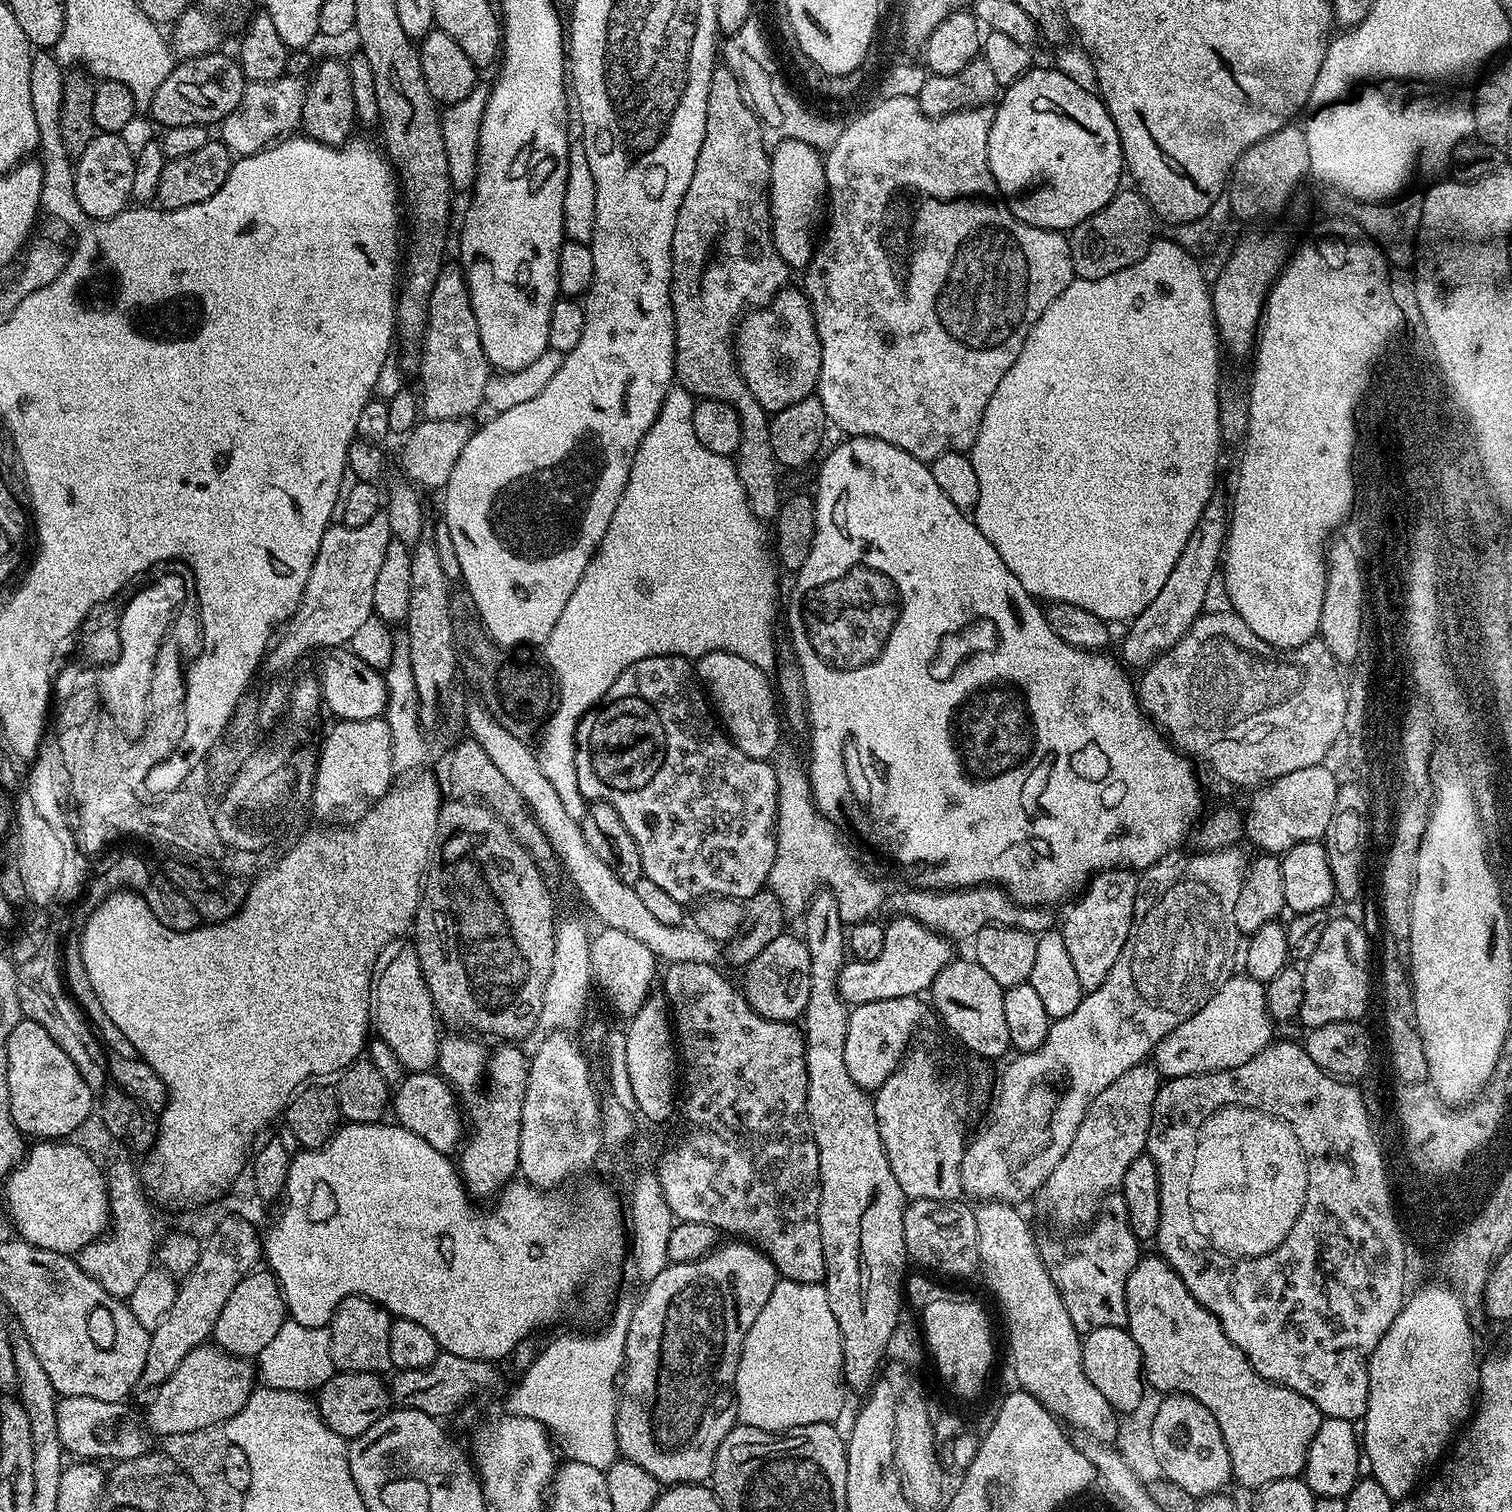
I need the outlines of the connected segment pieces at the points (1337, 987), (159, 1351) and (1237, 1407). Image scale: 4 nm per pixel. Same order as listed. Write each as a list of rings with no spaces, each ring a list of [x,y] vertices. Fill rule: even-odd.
[[[1329,919],[1322,930],[1322,939],[1319,940],[1314,954],[1303,961],[1304,985],[1306,994],[1302,1002],[1299,1023],[1305,1024],[1305,1029],[1311,1030],[1318,1026],[1326,1026],[1334,1022],[1346,1022],[1347,1020],[1363,1021],[1368,1012],[1368,995],[1372,992],[1372,972],[1374,976],[1374,956],[1368,949],[1368,936],[1352,920]]]
[[[225,1215],[224,1221],[212,1232],[212,1237],[203,1241],[198,1266],[190,1270],[190,1274],[179,1281],[174,1298],[174,1306],[166,1313],[166,1318],[158,1322],[158,1326],[150,1332],[150,1350],[146,1350],[146,1366],[140,1375],[139,1387],[151,1389],[153,1385],[158,1386],[173,1370],[180,1365],[182,1358],[190,1349],[203,1345],[204,1340],[213,1335],[216,1330],[216,1319],[222,1314],[222,1306],[226,1306],[226,1298],[234,1294],[234,1286],[242,1282],[257,1267],[256,1259],[262,1256],[262,1236],[256,1233],[257,1225],[250,1220],[243,1220],[237,1216]]]
[[[1159,1254],[1151,1255],[1141,1255],[1126,1282],[1126,1327],[1142,1354],[1147,1383],[1151,1387],[1153,1384],[1160,1394],[1178,1391],[1192,1396],[1202,1402],[1210,1414],[1214,1414],[1214,1422],[1218,1422],[1218,1430],[1222,1430],[1222,1438],[1230,1454],[1232,1480],[1235,1483],[1259,1490],[1279,1480],[1299,1477],[1305,1471],[1308,1451],[1322,1419],[1318,1406],[1314,1406],[1310,1398],[1302,1398],[1302,1394],[1262,1378],[1262,1374],[1250,1366],[1246,1354],[1242,1354],[1242,1350],[1238,1350],[1238,1346],[1226,1338],[1218,1318],[1214,1318],[1214,1314],[1210,1314],[1210,1310],[1203,1308],[1192,1297],[1190,1290],[1186,1290],[1175,1270]]]

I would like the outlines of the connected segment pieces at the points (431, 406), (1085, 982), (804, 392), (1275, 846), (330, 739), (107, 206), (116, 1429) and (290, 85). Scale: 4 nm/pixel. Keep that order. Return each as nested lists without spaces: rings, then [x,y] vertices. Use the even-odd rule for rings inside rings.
[[[445,263],[430,294],[428,329],[424,331],[420,353],[418,377],[423,415],[429,420],[471,417],[470,414],[484,404],[489,375],[490,365],[482,350],[482,338],[478,334],[468,283],[464,280],[463,271],[455,263]]]
[[[1113,868],[1093,876],[1079,899],[1071,905],[1073,908],[1065,914],[1062,931],[1066,938],[1066,950],[1074,961],[1078,982],[1085,993],[1098,990],[1098,986],[1106,982],[1106,974],[1114,970],[1114,962],[1118,962],[1118,954],[1122,954],[1122,946],[1126,946],[1126,938],[1132,929],[1139,889],[1140,876],[1135,871]]]
[[[792,287],[781,288],[769,304],[749,311],[739,321],[734,333],[736,366],[740,369],[740,377],[746,382],[750,394],[754,394],[756,401],[769,414],[778,413],[786,406],[794,406],[794,402],[802,402],[802,398],[813,395],[822,366],[822,350],[816,329],[816,319],[812,313],[812,303],[799,287]]]
[[[1324,764],[1306,766],[1306,770],[1294,770],[1290,774],[1282,774],[1276,780],[1271,781],[1252,800],[1252,805],[1244,812],[1244,830],[1247,839],[1253,840],[1264,854],[1283,854],[1289,852],[1294,846],[1302,842],[1323,841],[1328,834],[1330,818],[1334,814],[1334,802],[1336,801],[1336,789],[1338,779],[1334,773]]]
[[[374,717],[364,721],[340,720],[334,724],[336,725],[329,730],[324,745],[318,748],[316,782],[310,801],[311,811],[316,811],[324,820],[330,819],[331,816],[340,816],[343,812],[352,812],[355,808],[367,809],[381,800],[394,784],[391,730],[387,721],[381,717]]]
[[[97,131],[90,146],[75,157],[74,175],[76,177],[76,197],[78,206],[92,220],[109,220],[129,207],[134,186],[134,162],[136,157],[122,142],[120,135],[114,132]]]
[[[66,1396],[57,1399],[57,1430],[63,1451],[68,1454],[73,1452],[76,1455],[73,1457],[83,1458],[88,1462],[119,1462],[143,1456],[149,1451],[149,1433],[139,1423],[136,1425],[124,1420],[124,1412],[118,1404],[107,1404],[98,1398],[85,1396]]]
[[[282,75],[270,82],[248,82],[244,85],[242,102],[218,125],[218,139],[233,157],[253,156],[295,133],[301,127],[302,106],[306,84],[299,76]]]

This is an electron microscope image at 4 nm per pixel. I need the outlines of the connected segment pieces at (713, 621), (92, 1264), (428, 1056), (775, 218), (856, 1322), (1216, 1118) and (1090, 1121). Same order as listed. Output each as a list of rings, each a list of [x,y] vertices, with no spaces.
[[[673,386],[666,394],[662,410],[650,426],[646,438],[638,446],[634,454],[634,462],[630,470],[630,478],[626,482],[626,490],[622,490],[622,498],[618,498],[618,510],[614,510],[614,518],[610,518],[610,530],[606,530],[606,538],[598,546],[594,558],[590,558],[590,566],[578,578],[578,586],[574,586],[574,594],[566,602],[558,622],[554,622],[554,630],[549,634],[542,651],[548,659],[551,675],[554,677],[555,687],[558,689],[558,699],[551,709],[548,723],[542,729],[542,741],[544,745],[538,748],[542,774],[550,780],[550,786],[554,786],[558,798],[570,810],[583,809],[586,801],[578,788],[578,770],[576,769],[576,731],[582,719],[588,711],[597,704],[614,686],[614,682],[634,662],[651,656],[682,656],[685,658],[699,658],[708,652],[733,652],[746,662],[754,662],[754,666],[765,670],[772,670],[777,667],[778,655],[776,656],[776,572],[777,565],[773,557],[764,549],[764,528],[765,525],[754,515],[748,501],[746,490],[736,473],[736,465],[731,459],[722,454],[714,454],[714,450],[706,450],[702,442],[698,442],[698,434],[694,434],[694,410],[697,401],[692,393],[687,392],[683,386]]]
[[[116,1160],[106,1168],[106,1183],[108,1185],[108,1210],[110,1213],[110,1227],[100,1239],[87,1244],[82,1251],[75,1253],[74,1259],[78,1267],[83,1270],[106,1294],[116,1300],[127,1301],[130,1294],[134,1294],[140,1279],[154,1267],[154,1253],[158,1243],[158,1231],[152,1225],[153,1205],[150,1203],[141,1183],[137,1165],[128,1160]]]
[[[415,947],[404,948],[388,965],[381,967],[374,984],[374,1032],[394,1050],[409,1073],[430,1072],[440,1059],[441,1021],[436,1015]]]
[[[801,140],[779,141],[780,145],[770,152],[770,207],[772,210],[772,237],[776,253],[789,269],[803,270],[812,260],[816,223],[821,223],[826,208],[828,183],[824,173],[821,153],[811,144]]]
[[[821,890],[813,896],[807,908],[802,913],[804,920],[804,932],[802,939],[808,948],[812,961],[810,962],[810,994],[804,1007],[802,1017],[802,1031],[804,1033],[804,1061],[808,1067],[808,1115],[812,1117],[812,1138],[820,1148],[820,1233],[822,1234],[822,1254],[824,1255],[824,1278],[823,1286],[830,1298],[830,1310],[834,1310],[834,1322],[838,1322],[838,1330],[842,1338],[842,1362],[844,1363],[844,1383],[849,1389],[852,1388],[861,1394],[867,1393],[878,1379],[876,1371],[885,1363],[885,1352],[890,1334],[894,1331],[895,1323],[898,1322],[899,1314],[902,1311],[902,1289],[906,1275],[904,1260],[904,1210],[906,1197],[902,1186],[898,1186],[898,1178],[894,1178],[894,1170],[890,1170],[890,1162],[886,1158],[886,1150],[882,1146],[882,1138],[878,1134],[878,1122],[872,1105],[873,1097],[863,1088],[859,1088],[850,1078],[850,1070],[846,1070],[846,1026],[848,1025],[849,1005],[845,1004],[836,988],[840,977],[840,969],[846,963],[846,924],[840,919],[840,904],[836,896],[827,890]]]
[[[1228,1105],[1212,1112],[1200,1127],[1194,1171],[1190,1176],[1190,1210],[1194,1228],[1210,1243],[1236,1252],[1264,1252],[1277,1248],[1297,1221],[1305,1204],[1308,1171],[1298,1140],[1287,1123],[1255,1108]]]
[[[1155,1063],[1135,1064],[1094,1098],[1082,1118],[1082,1126],[1078,1126],[1078,1134],[1074,1134],[1074,1142],[1070,1142],[1070,1150],[1066,1150],[1066,1158],[1058,1162],[1054,1174],[1050,1174],[1038,1193],[1038,1201],[1054,1223],[1076,1229],[1087,1225],[1097,1211],[1098,1198],[1115,1193],[1130,1162],[1145,1155],[1152,1111],[1161,1083]]]

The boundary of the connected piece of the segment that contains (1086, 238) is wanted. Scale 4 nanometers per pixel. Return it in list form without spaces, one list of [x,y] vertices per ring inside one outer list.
[[[1117,191],[1105,208],[1098,210],[1081,224],[1075,224],[1067,233],[1072,271],[1079,279],[1097,280],[1106,278],[1106,274],[1126,270],[1126,266],[1134,266],[1134,262],[1141,260],[1152,245],[1154,213],[1151,206],[1139,192],[1124,191]]]

